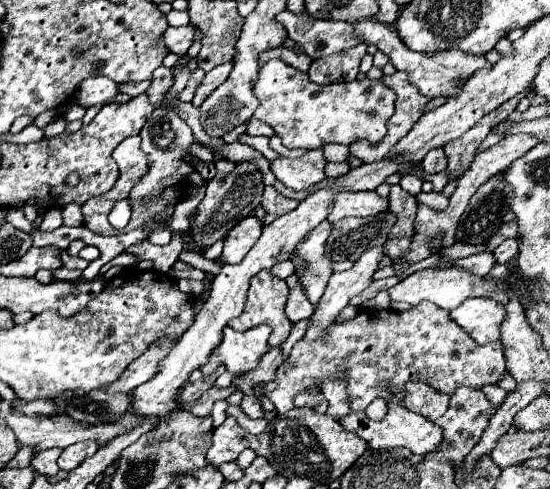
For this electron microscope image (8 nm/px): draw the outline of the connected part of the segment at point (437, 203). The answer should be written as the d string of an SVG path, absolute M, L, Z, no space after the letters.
M419 192L415 198L417 198L419 204L425 204L425 206L429 206L433 210L445 210L447 204L449 204L449 198L445 198L443 194L437 194L437 192L429 192L429 194Z

